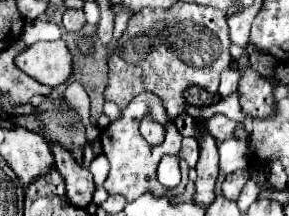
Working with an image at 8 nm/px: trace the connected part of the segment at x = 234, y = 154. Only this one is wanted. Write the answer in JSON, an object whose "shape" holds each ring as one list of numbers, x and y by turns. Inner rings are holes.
{"shape":[[235,138,224,140,219,144,218,152,220,170,216,182,216,197,221,194,221,184,225,180,225,176,239,168,248,168,251,164,251,154,245,140]]}

